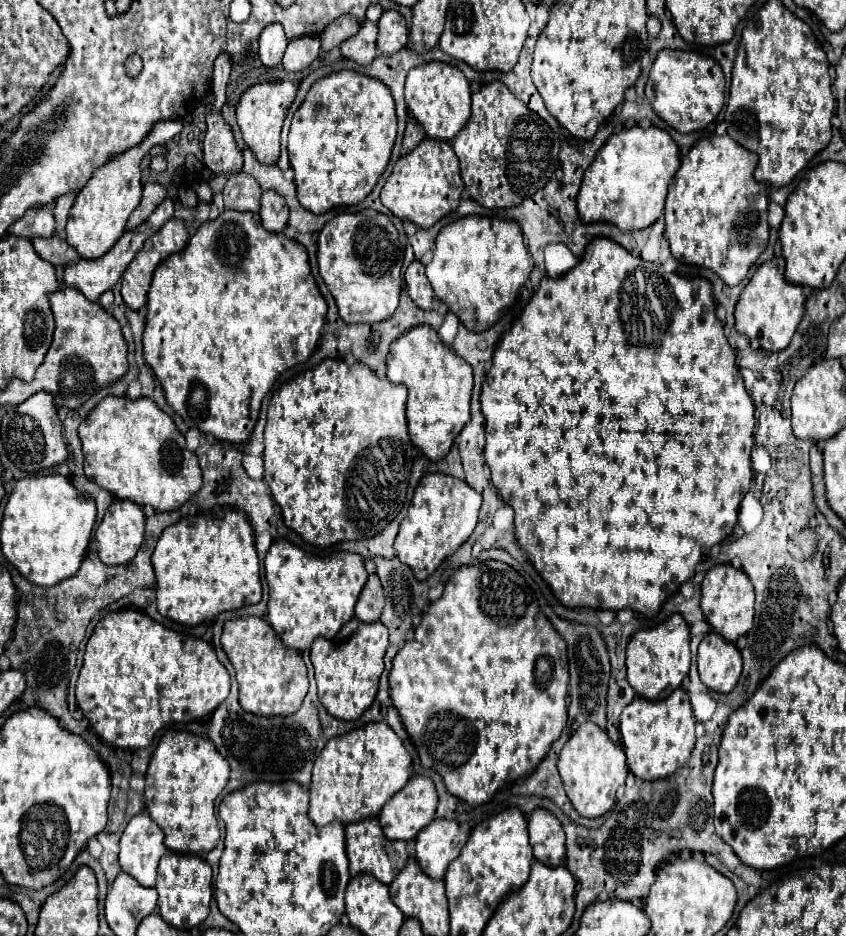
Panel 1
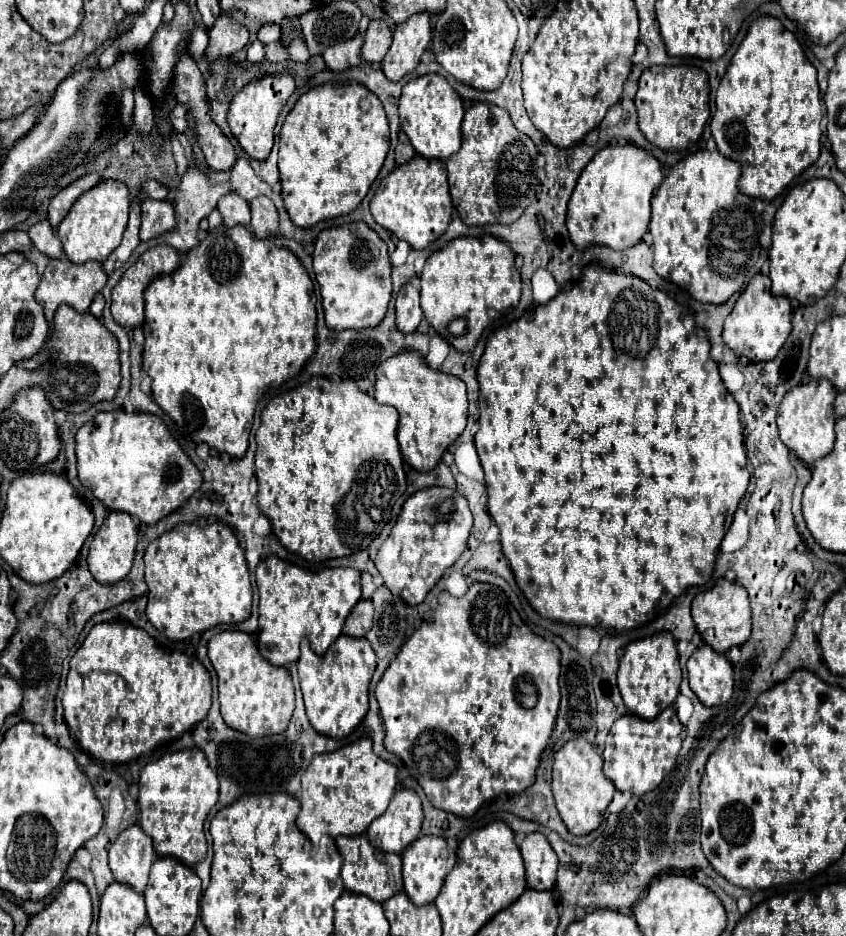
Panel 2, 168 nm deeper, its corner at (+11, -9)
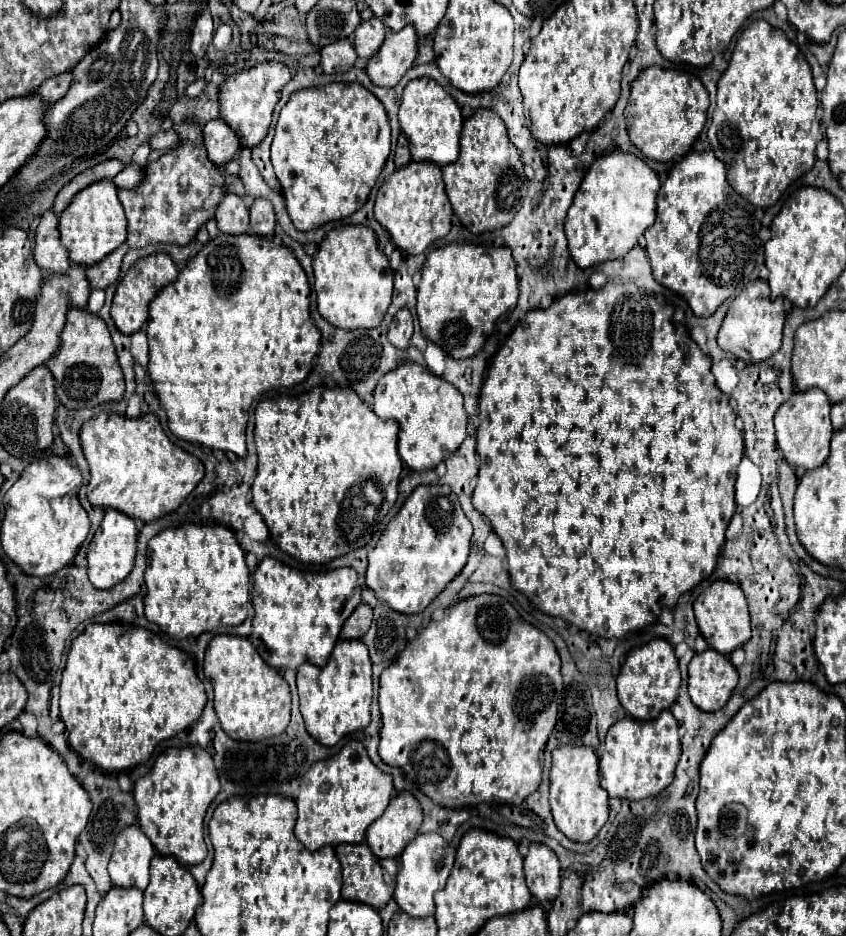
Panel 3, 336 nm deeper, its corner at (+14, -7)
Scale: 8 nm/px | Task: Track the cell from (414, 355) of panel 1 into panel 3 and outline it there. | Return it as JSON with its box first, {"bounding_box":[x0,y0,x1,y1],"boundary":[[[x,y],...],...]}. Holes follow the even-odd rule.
{"bounding_box":[372,361,466,471],"boundary":[[[404,361],[394,371],[388,371],[374,389],[372,409],[382,419],[396,419],[400,425],[398,453],[402,461],[414,471],[434,469],[452,451],[460,447],[466,437],[466,411],[462,393],[446,383],[446,379],[430,373],[426,367]]]}

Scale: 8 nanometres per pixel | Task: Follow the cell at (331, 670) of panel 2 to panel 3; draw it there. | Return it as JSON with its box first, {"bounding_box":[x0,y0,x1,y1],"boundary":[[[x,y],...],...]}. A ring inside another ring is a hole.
{"bounding_box":[296,639,372,745],"boundary":[[[360,639],[338,641],[328,663],[318,667],[304,661],[296,673],[300,711],[306,721],[306,729],[318,743],[336,745],[344,735],[358,731],[370,723],[370,703],[372,703],[372,661],[368,657],[366,645]]]}

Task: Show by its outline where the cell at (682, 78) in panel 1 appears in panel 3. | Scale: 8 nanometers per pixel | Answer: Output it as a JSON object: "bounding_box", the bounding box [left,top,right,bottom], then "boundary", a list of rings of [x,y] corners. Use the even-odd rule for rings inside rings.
{"bounding_box":[624,67,708,161],"boundary":[[[646,67],[632,81],[630,99],[624,111],[630,139],[648,159],[654,161],[670,161],[686,155],[704,129],[708,105],[708,91],[694,75],[678,69]]]}

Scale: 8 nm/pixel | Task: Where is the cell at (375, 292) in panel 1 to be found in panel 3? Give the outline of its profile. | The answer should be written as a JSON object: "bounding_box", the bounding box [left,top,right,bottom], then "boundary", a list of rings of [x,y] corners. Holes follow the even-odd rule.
{"bounding_box":[312,225,394,329],"boundary":[[[364,225],[332,229],[320,243],[312,261],[318,313],[340,329],[374,329],[386,315],[392,299],[394,271],[378,247],[376,233]]]}

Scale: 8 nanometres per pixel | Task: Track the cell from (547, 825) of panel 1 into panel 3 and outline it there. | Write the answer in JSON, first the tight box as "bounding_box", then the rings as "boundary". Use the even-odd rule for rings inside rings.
{"bounding_box":[524,843,560,901],"boundary":[[[530,843],[524,857],[524,877],[536,901],[552,901],[560,889],[560,863],[554,851],[542,843]]]}

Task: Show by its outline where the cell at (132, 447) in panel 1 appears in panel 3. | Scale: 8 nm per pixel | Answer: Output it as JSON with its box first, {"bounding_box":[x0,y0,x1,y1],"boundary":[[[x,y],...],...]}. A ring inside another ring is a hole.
{"bounding_box":[80,413,204,523],"boundary":[[[100,413],[82,425],[80,443],[90,467],[88,501],[102,509],[122,511],[144,523],[176,511],[204,477],[204,465],[166,437],[154,413],[136,419]]]}

